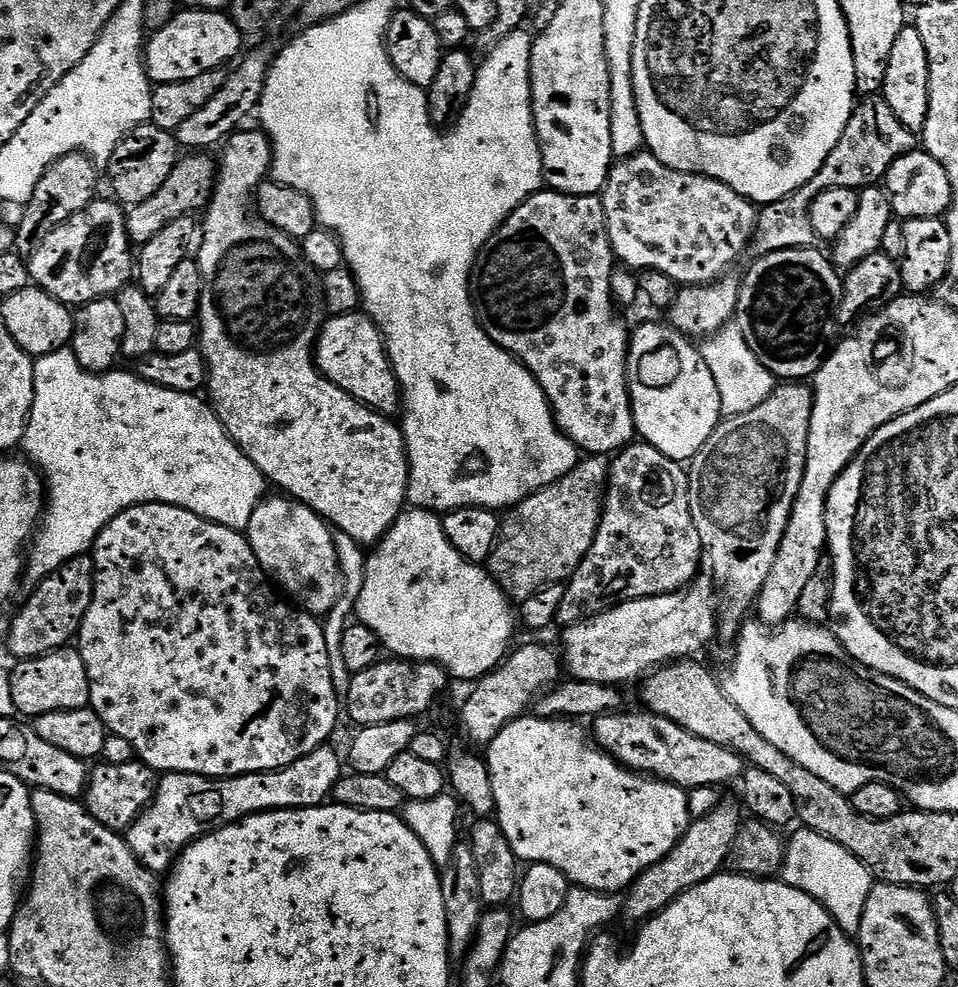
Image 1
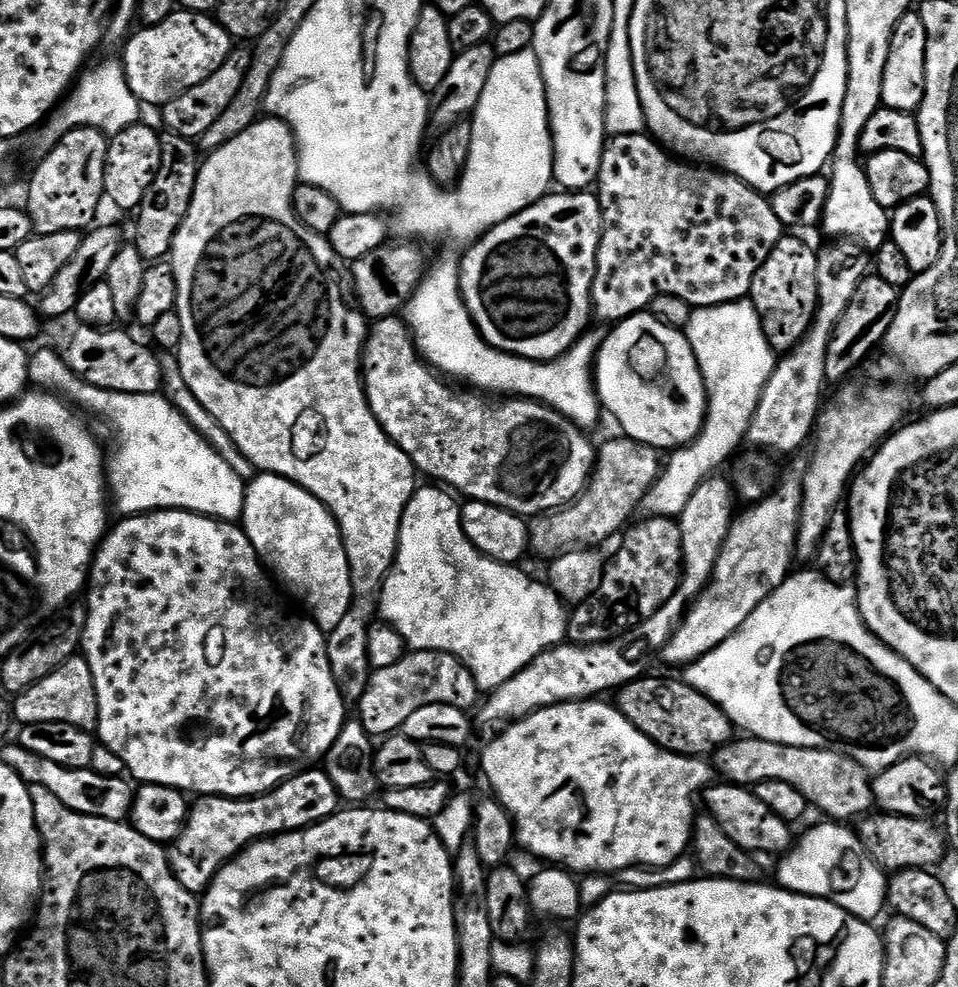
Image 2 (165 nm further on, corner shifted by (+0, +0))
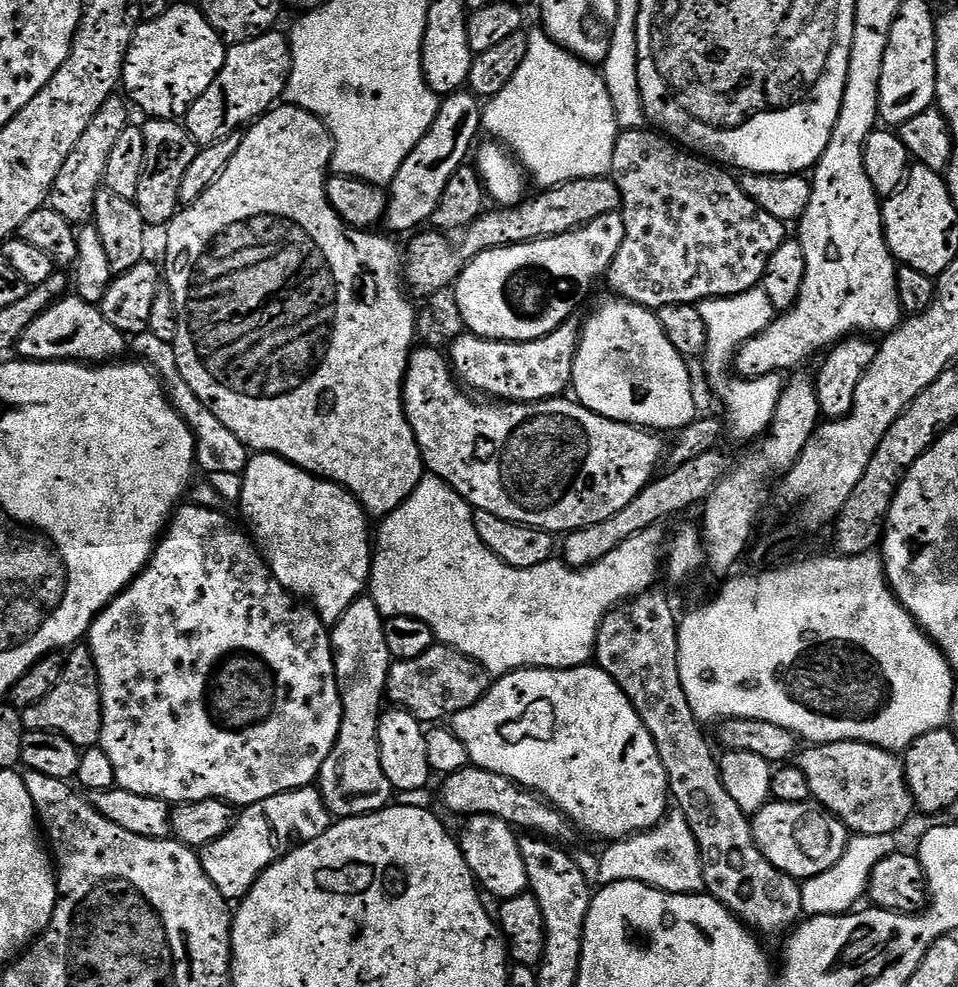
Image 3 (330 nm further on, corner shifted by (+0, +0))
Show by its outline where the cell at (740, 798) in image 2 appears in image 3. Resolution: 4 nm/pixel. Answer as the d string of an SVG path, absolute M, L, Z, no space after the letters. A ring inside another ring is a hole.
M772 800L754 813L750 820L752 837L761 854L775 868L782 870L793 880L803 882L830 870L844 853L850 833L842 821L833 819L819 806L808 809L807 803L787 804Z

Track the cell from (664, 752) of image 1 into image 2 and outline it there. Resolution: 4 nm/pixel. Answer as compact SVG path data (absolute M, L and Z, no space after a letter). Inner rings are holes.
M745 735L743 739L733 738L714 754L716 768L724 775L721 777L727 783L755 786L767 780L787 782L794 786L794 790L798 790L798 794L808 799L815 811L817 808L818 811L825 812L828 815L825 817L832 822L856 822L873 811L870 773L848 756L825 748L799 748L766 742L750 735Z

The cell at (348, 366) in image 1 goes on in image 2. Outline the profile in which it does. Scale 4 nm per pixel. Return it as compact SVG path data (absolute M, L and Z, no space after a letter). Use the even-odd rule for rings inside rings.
M399 315L387 316L371 325L368 339L364 342L362 375L364 377L364 393L368 399L368 405L374 414L374 418L378 418L378 422L385 434L410 457L417 473L424 475L425 472L426 475L433 476L436 479L433 481L447 486L453 493L459 494L461 497L464 495L464 498L468 500L486 502L490 506L498 506L502 510L510 510L514 514L525 518L535 518L543 516L546 512L555 512L558 508L565 508L566 505L573 504L587 488L589 480L592 479L592 470L596 467L598 448L595 443L592 445L588 441L589 433L585 429L579 428L572 420L567 420L560 412L555 412L554 409L549 408L547 404L540 403L539 400L504 398L497 402L495 399L489 398L476 390L459 392L458 389L451 388L451 386L456 386L449 383L435 368L425 363L420 353L416 351L416 341L413 340L411 332L408 331L407 323Z

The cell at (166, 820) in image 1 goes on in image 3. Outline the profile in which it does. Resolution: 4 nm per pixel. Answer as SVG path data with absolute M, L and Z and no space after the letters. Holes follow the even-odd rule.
M316 786L298 788L295 792L274 794L262 802L254 802L235 817L232 827L223 832L214 842L199 849L200 866L206 878L218 886L218 890L229 902L243 900L254 886L257 878L272 863L297 845L310 842L321 836L330 823L328 807Z

